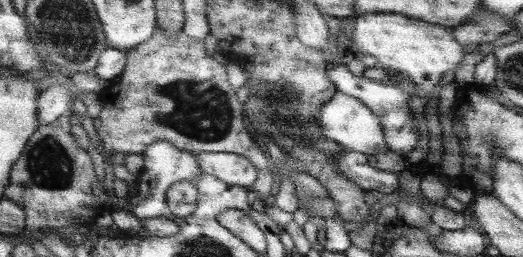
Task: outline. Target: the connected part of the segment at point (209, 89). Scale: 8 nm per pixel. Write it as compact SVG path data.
M158 29L154 37L128 53L128 65L120 83L110 83L102 99L108 103L96 119L98 137L108 155L122 151L124 155L144 155L150 145L170 141L180 151L194 155L230 153L252 161L260 179L250 187L252 199L272 197L276 185L270 171L270 159L250 137L246 107L238 101L236 89L230 83L228 63L218 63L210 55L204 39L190 37L186 31L168 33Z

